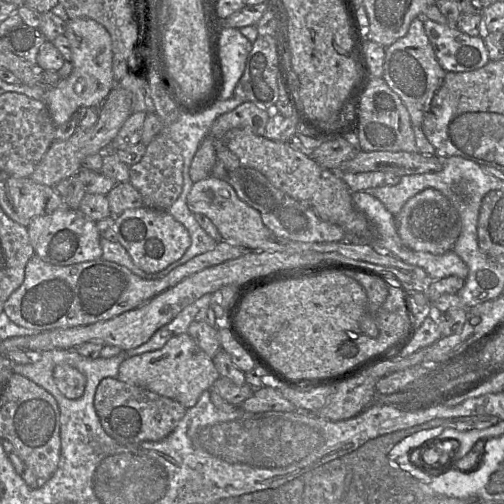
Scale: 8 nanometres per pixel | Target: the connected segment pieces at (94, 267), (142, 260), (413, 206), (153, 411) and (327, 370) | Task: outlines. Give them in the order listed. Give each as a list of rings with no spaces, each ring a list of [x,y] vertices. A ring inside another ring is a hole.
[[[217,242],[213,250],[195,256],[160,279],[143,279],[128,268],[102,258],[57,266],[34,254],[26,264],[23,283],[9,296],[3,312],[13,323],[40,331],[89,325],[138,308],[185,278],[205,268],[236,259],[247,251],[242,246]]]
[[[145,206],[127,209],[114,217],[118,242],[125,248],[133,263],[146,273],[157,273],[178,261],[191,245],[186,228],[167,211]]]
[[[427,188],[412,198],[395,216],[397,233],[407,247],[415,251],[442,255],[452,251],[462,231],[459,213],[440,191]]]
[[[111,377],[102,379],[98,384],[94,407],[105,432],[123,445],[164,439],[176,428],[187,410],[175,400]]]
[[[328,271],[259,287],[244,300],[237,316],[238,328],[284,376],[309,380],[335,377],[384,351],[402,337],[408,327],[405,315],[387,311],[382,307],[370,316],[366,292],[352,278],[354,275],[354,272],[349,271]],[[369,320],[373,320],[378,328],[377,337],[369,337],[363,333],[363,327],[366,329]]]

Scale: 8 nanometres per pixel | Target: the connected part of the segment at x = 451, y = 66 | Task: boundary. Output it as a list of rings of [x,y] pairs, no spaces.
[[[425,19],[423,25],[436,59],[446,72],[472,71],[490,61],[483,37],[470,36],[430,19]]]

